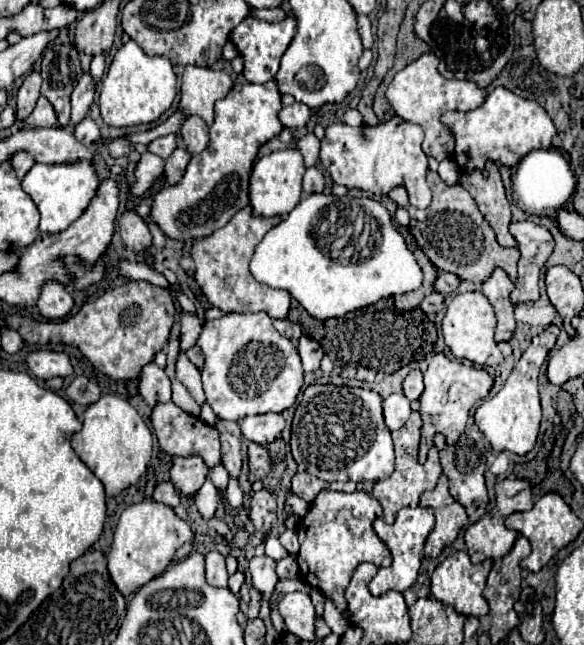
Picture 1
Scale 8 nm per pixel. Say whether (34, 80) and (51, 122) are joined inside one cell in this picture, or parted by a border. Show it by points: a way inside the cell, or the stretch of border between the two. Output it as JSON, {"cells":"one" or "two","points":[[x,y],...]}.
{"cells":"two","points":[[25,122],[34,111],[34,108],[36,108],[36,102],[40,99],[41,95]]}

